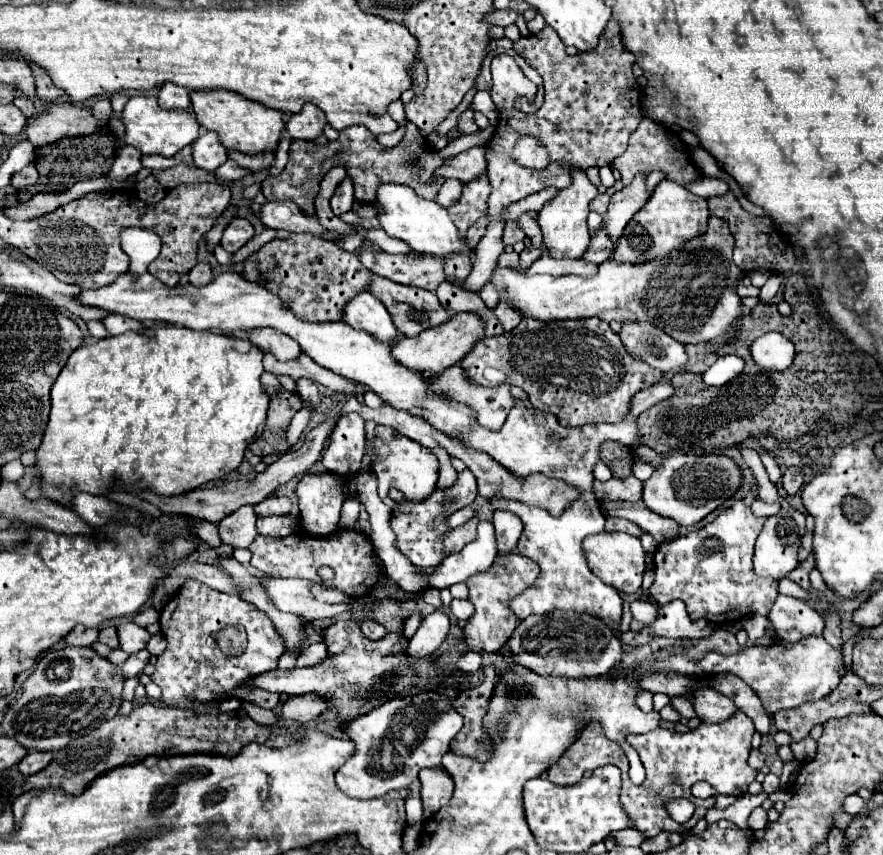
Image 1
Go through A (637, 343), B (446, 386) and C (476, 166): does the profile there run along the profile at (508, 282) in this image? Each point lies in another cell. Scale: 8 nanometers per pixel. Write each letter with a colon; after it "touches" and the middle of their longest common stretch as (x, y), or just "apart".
A: touches (659, 329)
B: apart
C: apart

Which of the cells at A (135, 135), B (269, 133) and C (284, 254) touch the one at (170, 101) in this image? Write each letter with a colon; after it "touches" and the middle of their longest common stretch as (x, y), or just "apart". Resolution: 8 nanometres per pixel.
A: touches (169, 109)
B: touches (190, 100)
C: apart

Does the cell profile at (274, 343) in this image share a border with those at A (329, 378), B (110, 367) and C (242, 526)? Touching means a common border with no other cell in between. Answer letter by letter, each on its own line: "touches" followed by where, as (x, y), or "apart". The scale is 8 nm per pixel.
A: touches (281, 360)
B: touches (255, 343)
C: apart

